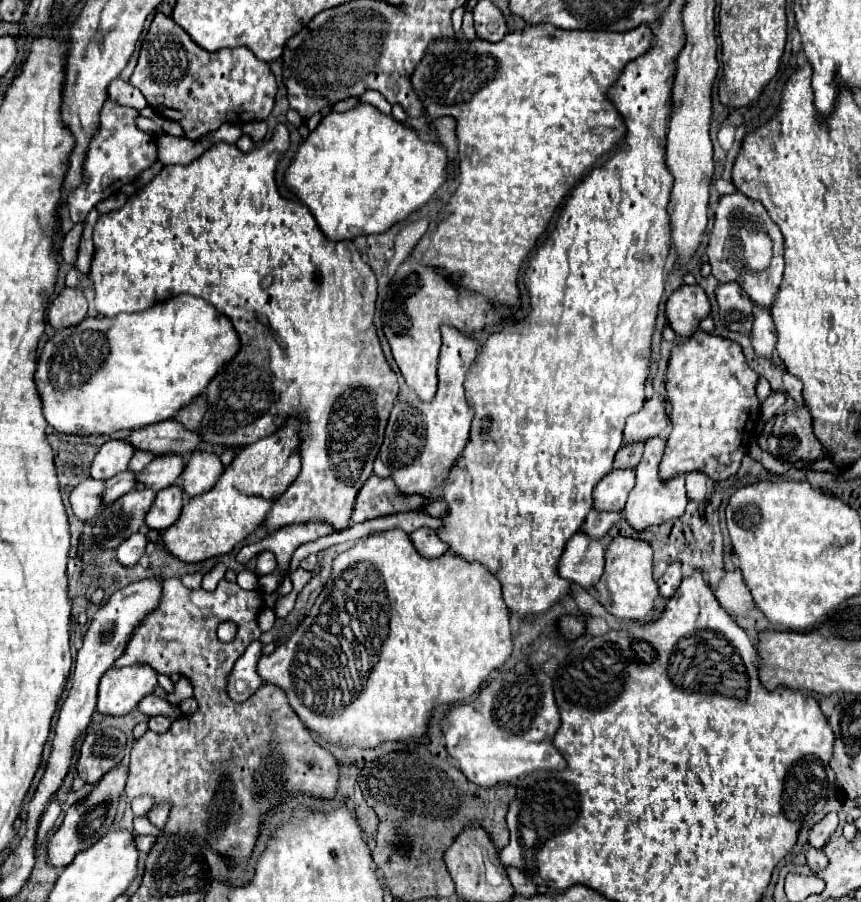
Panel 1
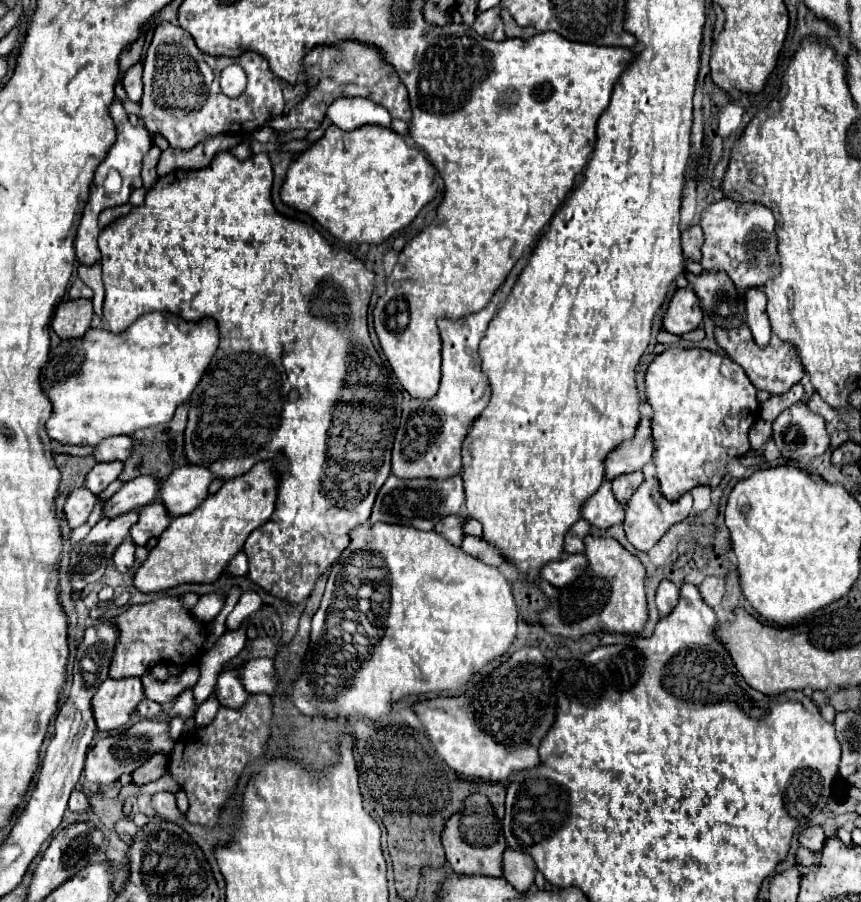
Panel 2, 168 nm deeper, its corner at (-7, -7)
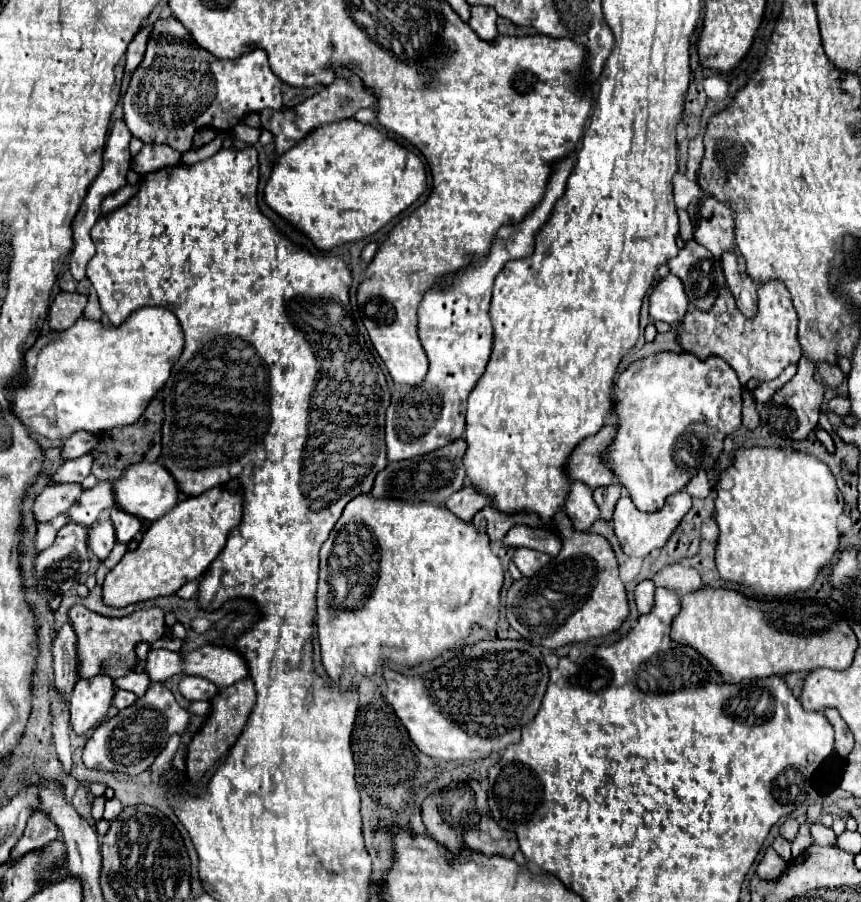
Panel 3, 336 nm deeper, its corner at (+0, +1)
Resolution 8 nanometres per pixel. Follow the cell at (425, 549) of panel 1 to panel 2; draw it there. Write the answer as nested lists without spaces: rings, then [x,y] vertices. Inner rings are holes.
[[[456,514],[456,516],[448,516],[448,518],[444,518],[444,520],[440,520],[440,524],[436,524],[436,534],[440,534],[440,536],[444,536],[450,544],[454,544],[454,546],[460,546],[460,542],[462,542],[462,520],[460,518],[464,518],[464,516],[460,516],[460,514]]]

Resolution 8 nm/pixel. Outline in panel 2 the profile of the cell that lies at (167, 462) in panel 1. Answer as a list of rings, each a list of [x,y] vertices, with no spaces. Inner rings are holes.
[[[138,476],[126,482],[104,506],[104,514],[114,518],[130,510],[138,510],[148,502],[156,500],[156,492],[160,492],[162,480],[154,476]]]

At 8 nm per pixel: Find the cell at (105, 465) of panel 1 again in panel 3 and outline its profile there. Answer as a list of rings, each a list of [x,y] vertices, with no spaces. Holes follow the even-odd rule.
[[[85,454],[75,460],[67,460],[51,474],[51,482],[53,484],[81,484],[91,474],[91,464],[93,464],[91,454]]]

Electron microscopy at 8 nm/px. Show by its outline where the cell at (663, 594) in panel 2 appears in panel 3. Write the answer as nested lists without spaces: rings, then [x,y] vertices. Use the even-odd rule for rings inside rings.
[[[643,580],[635,588],[635,604],[641,614],[647,614],[653,608],[653,596],[655,596],[655,584],[651,580]]]

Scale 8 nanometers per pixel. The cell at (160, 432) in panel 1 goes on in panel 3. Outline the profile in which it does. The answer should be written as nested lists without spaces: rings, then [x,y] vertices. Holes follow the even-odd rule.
[[[75,432],[73,436],[69,436],[69,440],[63,442],[61,458],[73,460],[73,458],[79,458],[83,454],[89,454],[97,446],[97,442],[99,442],[99,438],[91,432]]]

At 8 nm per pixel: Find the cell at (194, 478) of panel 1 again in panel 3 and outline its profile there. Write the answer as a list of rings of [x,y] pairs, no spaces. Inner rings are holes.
[[[141,460],[141,462],[129,464],[125,468],[125,472],[121,474],[121,478],[113,482],[113,496],[115,496],[115,508],[153,522],[159,516],[167,514],[169,508],[173,508],[177,504],[179,488],[177,488],[173,476],[163,466],[159,466],[157,462]]]

